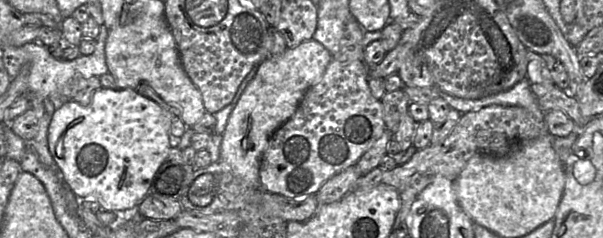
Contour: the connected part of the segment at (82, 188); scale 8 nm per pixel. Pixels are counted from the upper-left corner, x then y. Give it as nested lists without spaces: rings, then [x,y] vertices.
[[[100,88],[88,104],[69,101],[56,109],[48,142],[63,180],[79,199],[95,198],[101,210],[135,213],[138,204],[149,194],[152,181],[171,149],[170,117],[157,102],[135,89]]]

